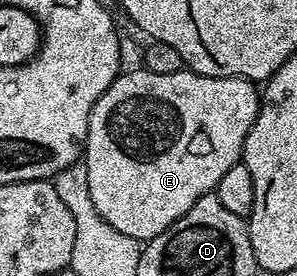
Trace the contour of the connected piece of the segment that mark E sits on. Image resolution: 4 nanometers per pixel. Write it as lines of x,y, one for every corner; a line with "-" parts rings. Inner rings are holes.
144,68
119,73
118,79
109,86
96,100
96,104
90,113
88,120
88,132
84,147
84,165
88,172
88,192
92,195
92,204
96,204
96,212
116,228
116,232
124,232
124,236
132,236
139,240
155,238
160,232
164,232
200,200
200,196
217,191
221,178
228,173
228,168
236,164
242,157
244,140
252,128
252,124
258,115
260,105
260,90
255,83
247,78
213,78
198,74
194,70
183,69
180,72
172,72
172,76
159,76
156,72
148,72

